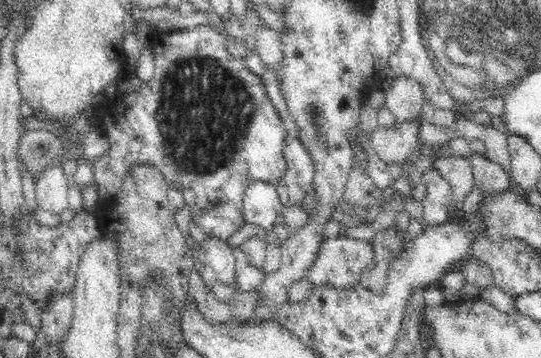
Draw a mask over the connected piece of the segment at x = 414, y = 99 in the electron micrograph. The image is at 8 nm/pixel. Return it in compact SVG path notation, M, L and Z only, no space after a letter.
M397 77L384 88L385 102L396 122L415 120L422 117L423 100L425 98L421 85L416 80L407 77Z

